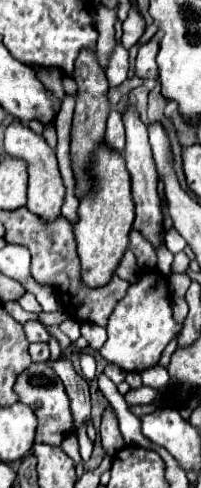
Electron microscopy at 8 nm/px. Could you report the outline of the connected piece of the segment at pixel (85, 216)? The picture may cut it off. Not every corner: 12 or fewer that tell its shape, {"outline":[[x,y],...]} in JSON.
{"outline":[[102,144],[74,224],[82,284],[102,288],[134,222],[122,154]]}

